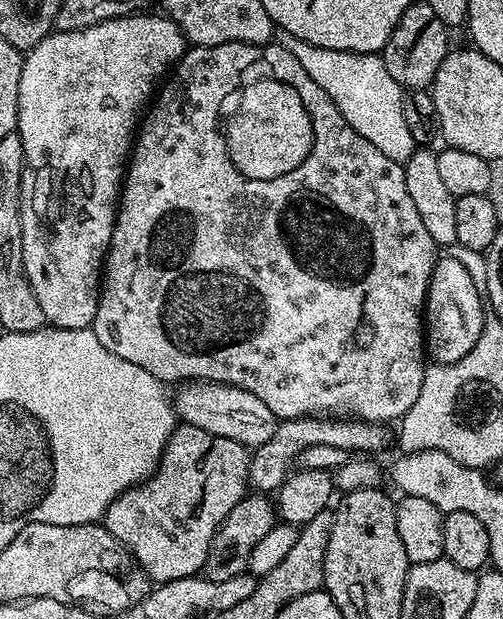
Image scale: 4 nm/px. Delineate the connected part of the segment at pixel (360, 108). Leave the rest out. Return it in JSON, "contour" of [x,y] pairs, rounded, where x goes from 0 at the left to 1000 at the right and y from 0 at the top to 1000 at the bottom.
{"contour":[[[553,45],[549,52],[551,69],[612,113],[612,126],[660,158],[660,165],[684,184],[688,195],[755,249],[779,255],[789,265],[805,267],[811,255],[819,255],[825,229],[819,216],[803,199],[803,171],[799,170],[799,144],[771,120],[771,107],[763,107],[757,89],[742,84],[694,84],[692,81],[652,81],[636,74],[620,74],[620,68],[604,68],[588,61],[588,55],[573,55],[573,48]]]}

